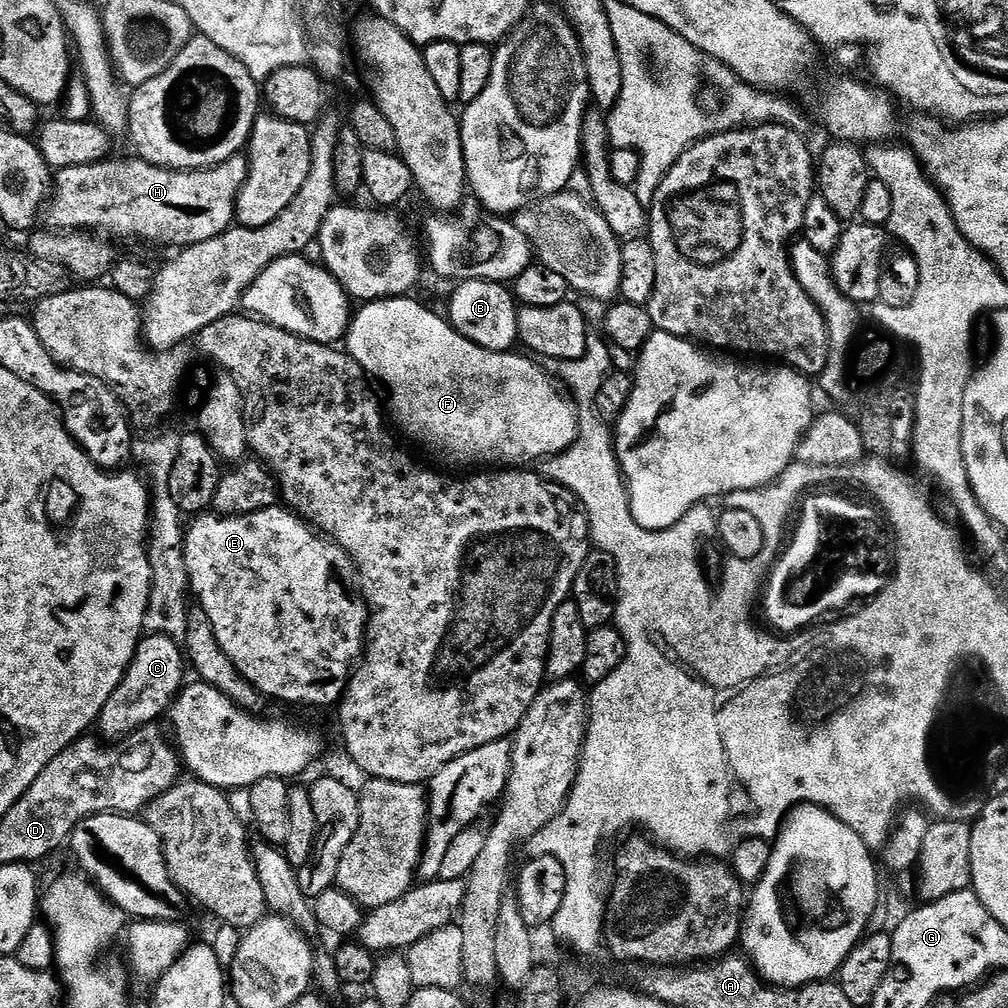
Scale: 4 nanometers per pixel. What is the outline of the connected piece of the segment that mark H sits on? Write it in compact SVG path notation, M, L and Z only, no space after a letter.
M243 155L232 156L212 168L195 170L159 168L139 158L112 159L105 158L98 164L61 168L55 173L42 212L43 219L48 219L49 229L87 230L93 234L107 234L109 237L137 236L152 244L173 244L173 249L179 250L189 244L206 242L233 227L236 220L236 196L248 176L248 162Z

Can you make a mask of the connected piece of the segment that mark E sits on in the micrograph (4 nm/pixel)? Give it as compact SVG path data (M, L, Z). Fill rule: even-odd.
M287 506L263 508L245 516L218 516L209 510L197 515L193 520L196 521L193 524L191 521L184 533L184 562L188 587L195 603L206 614L206 618L210 618L214 638L218 638L218 646L226 650L226 658L230 658L230 662L238 666L240 673L259 690L261 697L273 696L274 699L285 700L288 704L313 704L316 708L324 708L327 704L339 705L354 671L354 665L361 659L362 649L366 644L368 622L366 596L358 579L356 563L348 557L346 550L342 550L342 546L338 546L335 540L321 534Z

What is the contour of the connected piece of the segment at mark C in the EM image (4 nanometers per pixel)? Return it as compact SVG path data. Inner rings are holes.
M145 635L136 647L136 653L122 682L114 690L114 694L110 694L106 706L100 711L99 735L105 741L115 742L134 734L139 728L155 725L156 719L160 715L161 719L171 709L185 687L184 668L186 672L186 656L177 641L169 636Z

